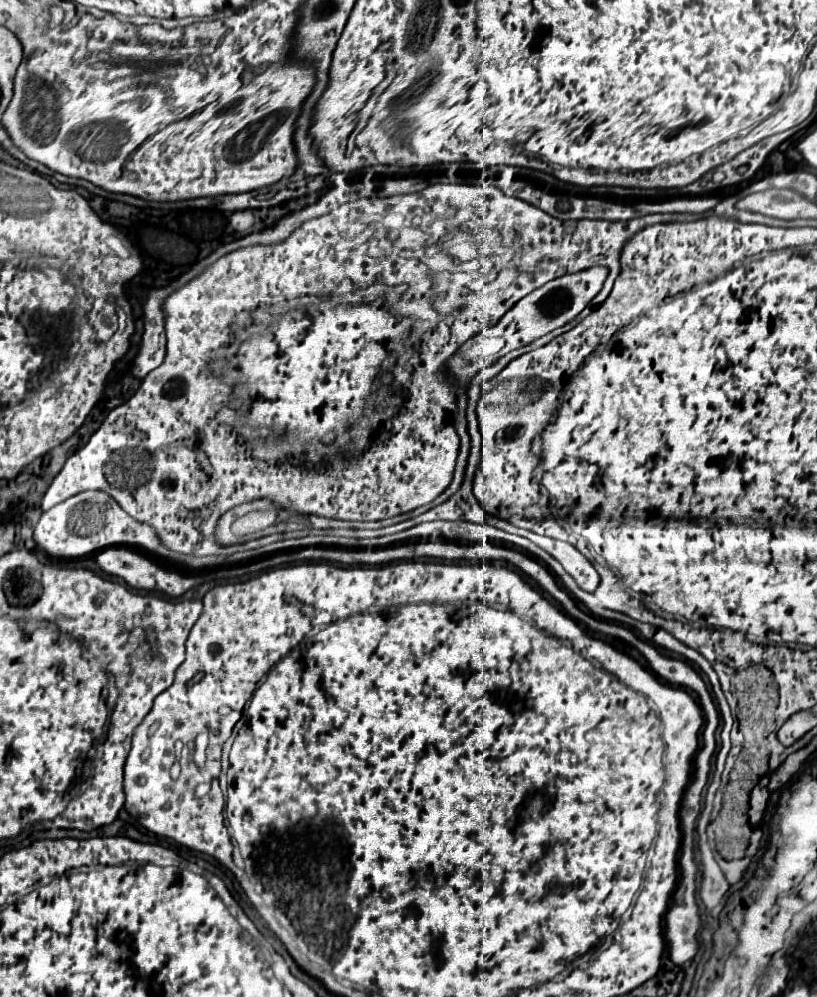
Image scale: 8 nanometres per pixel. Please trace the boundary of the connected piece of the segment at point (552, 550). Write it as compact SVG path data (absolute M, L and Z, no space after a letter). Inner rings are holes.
M506 520L502 521L503 531L523 535L523 537L531 539L533 543L537 543L541 549L545 549L551 557L555 557L555 559L563 565L563 569L577 581L577 585L579 585L583 591L593 593L593 591L599 587L599 573L595 571L595 567L593 567L571 543L557 541L557 539L543 537L543 535L535 535L535 533L531 533L531 531L525 531L525 529L517 529L516 526Z

